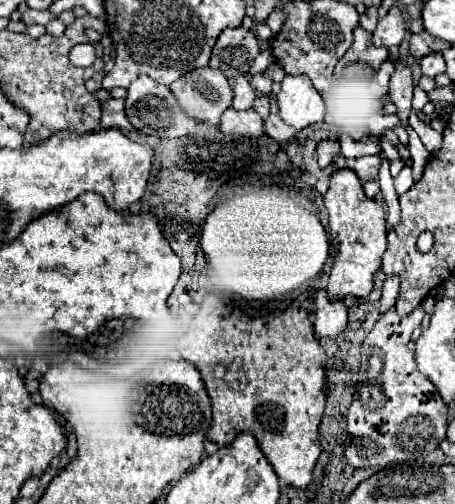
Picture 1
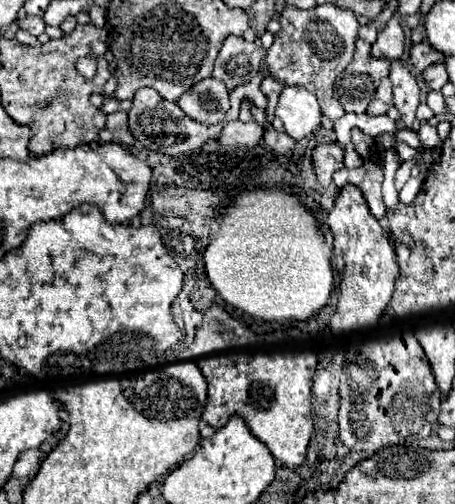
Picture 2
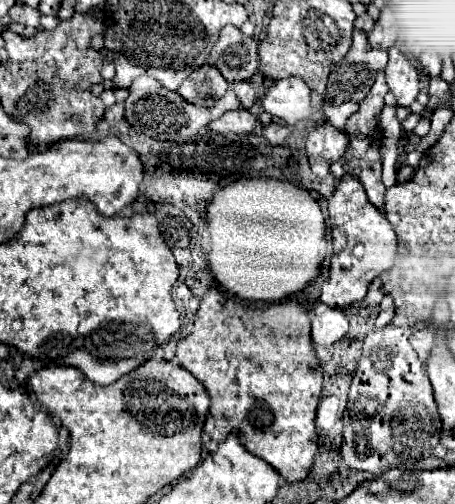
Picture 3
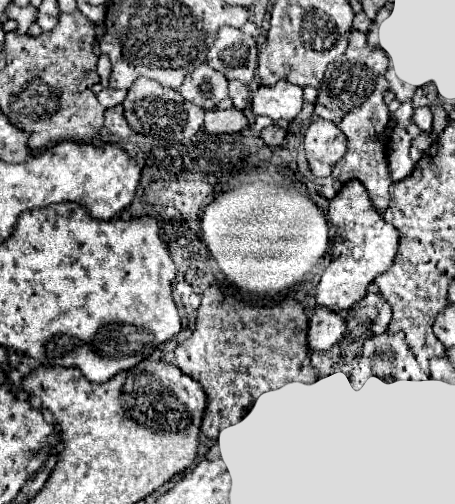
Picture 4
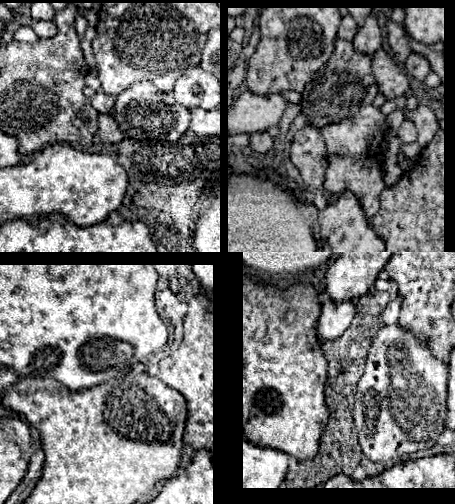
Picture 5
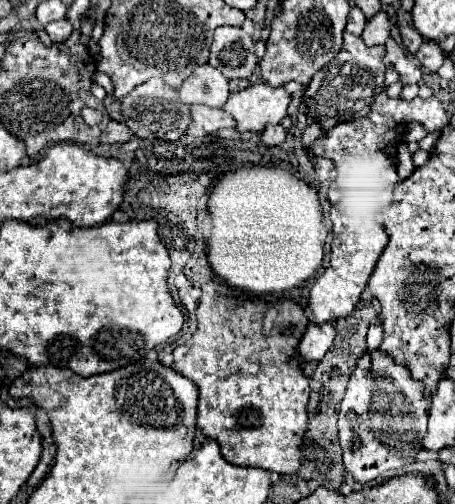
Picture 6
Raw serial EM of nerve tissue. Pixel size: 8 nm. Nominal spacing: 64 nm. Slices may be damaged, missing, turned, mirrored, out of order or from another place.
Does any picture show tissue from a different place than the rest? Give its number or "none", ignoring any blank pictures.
none

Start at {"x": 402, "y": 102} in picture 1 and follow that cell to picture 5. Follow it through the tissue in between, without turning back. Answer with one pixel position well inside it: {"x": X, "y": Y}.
{"x": 394, "y": 83}

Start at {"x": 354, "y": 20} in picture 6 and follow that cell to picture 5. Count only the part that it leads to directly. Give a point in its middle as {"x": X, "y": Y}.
{"x": 347, "y": 31}

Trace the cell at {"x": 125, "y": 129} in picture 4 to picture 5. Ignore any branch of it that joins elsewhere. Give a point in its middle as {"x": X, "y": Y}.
{"x": 108, "y": 131}

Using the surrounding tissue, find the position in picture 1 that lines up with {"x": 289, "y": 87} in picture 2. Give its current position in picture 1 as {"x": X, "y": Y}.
{"x": 287, "y": 78}

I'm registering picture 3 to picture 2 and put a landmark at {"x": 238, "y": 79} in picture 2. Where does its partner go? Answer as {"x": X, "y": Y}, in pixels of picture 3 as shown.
{"x": 236, "y": 69}

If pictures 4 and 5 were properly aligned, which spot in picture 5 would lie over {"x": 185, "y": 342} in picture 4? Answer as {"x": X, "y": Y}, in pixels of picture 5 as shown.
{"x": 170, "y": 354}

